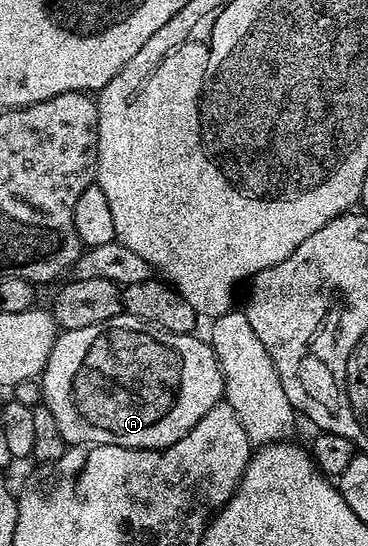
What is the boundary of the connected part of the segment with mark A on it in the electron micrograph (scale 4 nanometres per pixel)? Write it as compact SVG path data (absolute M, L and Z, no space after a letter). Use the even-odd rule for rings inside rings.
M123 311L114 319L106 319L106 323L94 323L94 327L63 330L56 338L50 351L50 359L39 378L40 386L44 389L42 404L50 411L50 415L54 415L54 420L58 422L58 431L62 431L62 439L72 447L115 447L153 451L163 451L178 443L178 439L186 436L198 423L198 419L202 419L202 415L206 415L206 411L210 411L215 405L221 404L224 397L223 373L215 352L203 336L202 338L196 336L192 333L168 333L165 329L147 325L142 319L131 317L129 313Z

